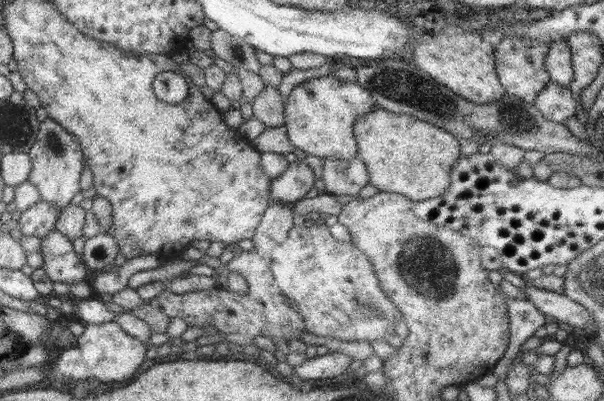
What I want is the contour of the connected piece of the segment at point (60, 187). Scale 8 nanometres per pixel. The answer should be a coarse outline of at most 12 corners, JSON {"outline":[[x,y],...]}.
{"outline":[[51,117],[40,122],[29,183],[65,207],[80,191],[84,155]]}

